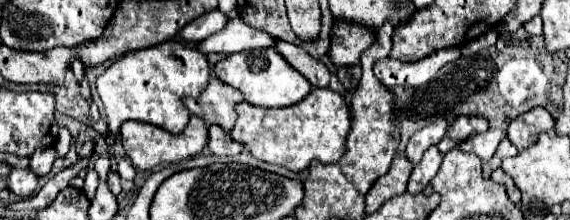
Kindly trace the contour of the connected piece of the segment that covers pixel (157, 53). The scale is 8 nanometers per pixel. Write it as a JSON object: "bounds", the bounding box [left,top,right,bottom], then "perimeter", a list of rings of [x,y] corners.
{"bounds":[97,41,211,135],"perimeter":[[[179,41],[127,53],[97,79],[97,93],[107,111],[109,131],[115,135],[125,121],[133,119],[157,125],[175,135],[181,133],[189,123],[189,111],[183,105],[183,97],[199,97],[207,87],[209,75],[211,69],[205,55],[199,55],[199,51]]]}

